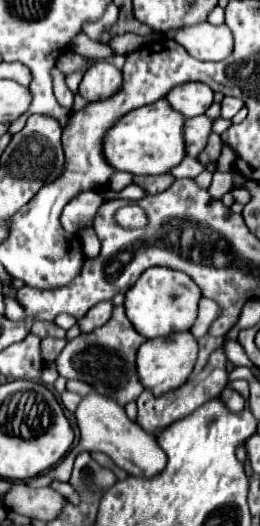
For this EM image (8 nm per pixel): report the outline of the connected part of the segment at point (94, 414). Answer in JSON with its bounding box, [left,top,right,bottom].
[26,392,164,488]

